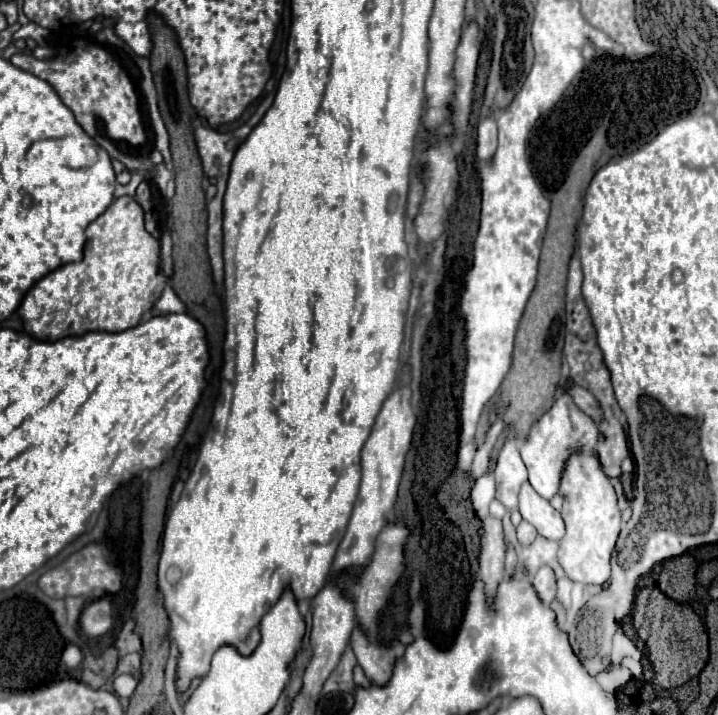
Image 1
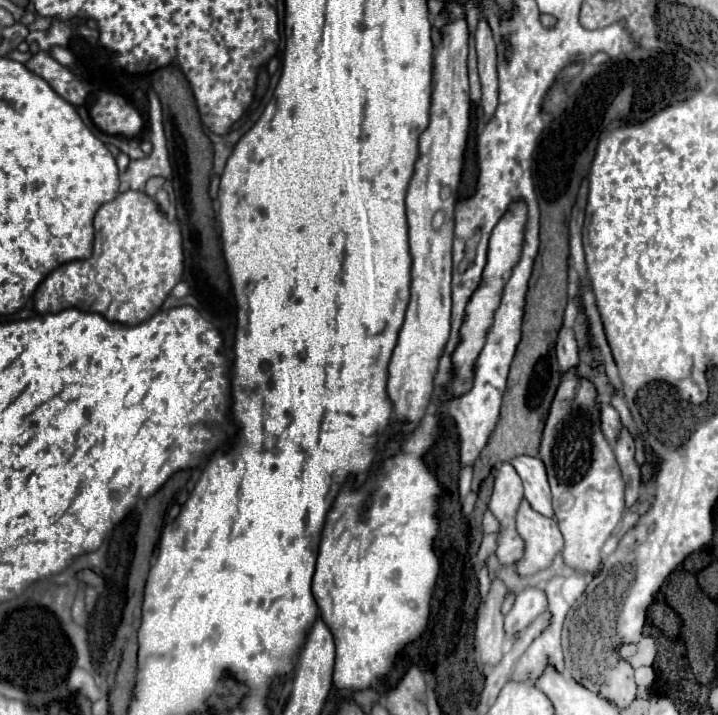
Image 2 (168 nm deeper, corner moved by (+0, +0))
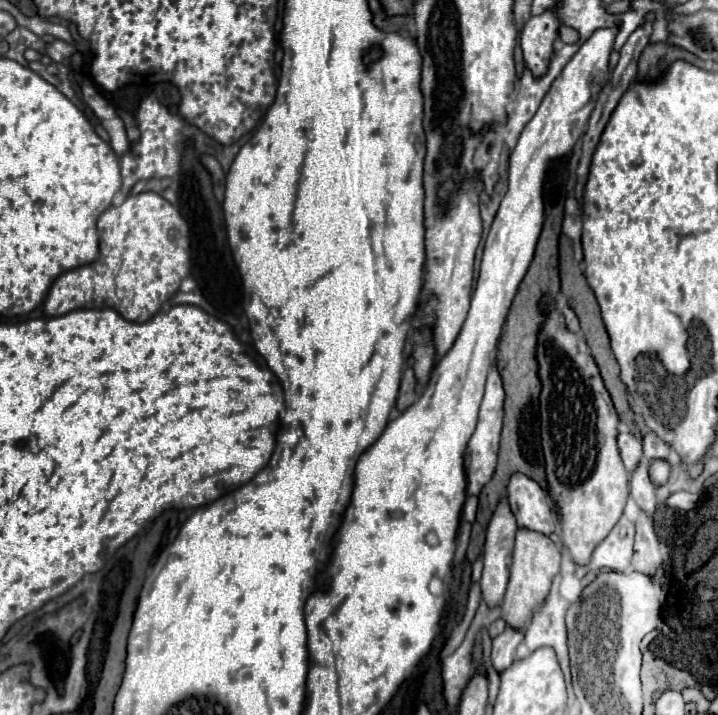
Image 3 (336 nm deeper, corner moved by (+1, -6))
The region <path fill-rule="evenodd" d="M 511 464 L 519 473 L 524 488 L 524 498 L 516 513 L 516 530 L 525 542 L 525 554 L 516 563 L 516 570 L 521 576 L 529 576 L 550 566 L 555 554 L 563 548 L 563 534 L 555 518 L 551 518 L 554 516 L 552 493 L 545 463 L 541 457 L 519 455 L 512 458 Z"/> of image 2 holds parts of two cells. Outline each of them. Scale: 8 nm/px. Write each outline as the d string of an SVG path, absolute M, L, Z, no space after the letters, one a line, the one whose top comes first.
M519 455L512 458L511 464L523 482L524 498L531 507L551 518L554 516L552 493L545 463L539 456Z
M525 498L516 513L516 530L525 542L525 554L516 563L521 576L546 569L563 548L563 534L555 518L537 512Z

